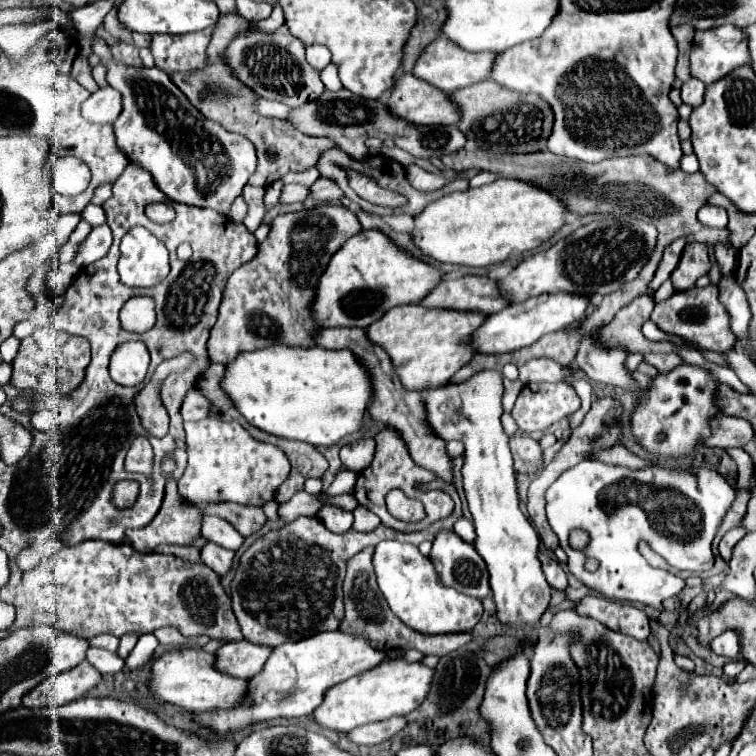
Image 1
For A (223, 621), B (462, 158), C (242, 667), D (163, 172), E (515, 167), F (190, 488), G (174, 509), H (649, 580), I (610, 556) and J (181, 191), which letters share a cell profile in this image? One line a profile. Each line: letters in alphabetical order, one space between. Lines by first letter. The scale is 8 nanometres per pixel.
A
B E
C
D J
F
G
H I

